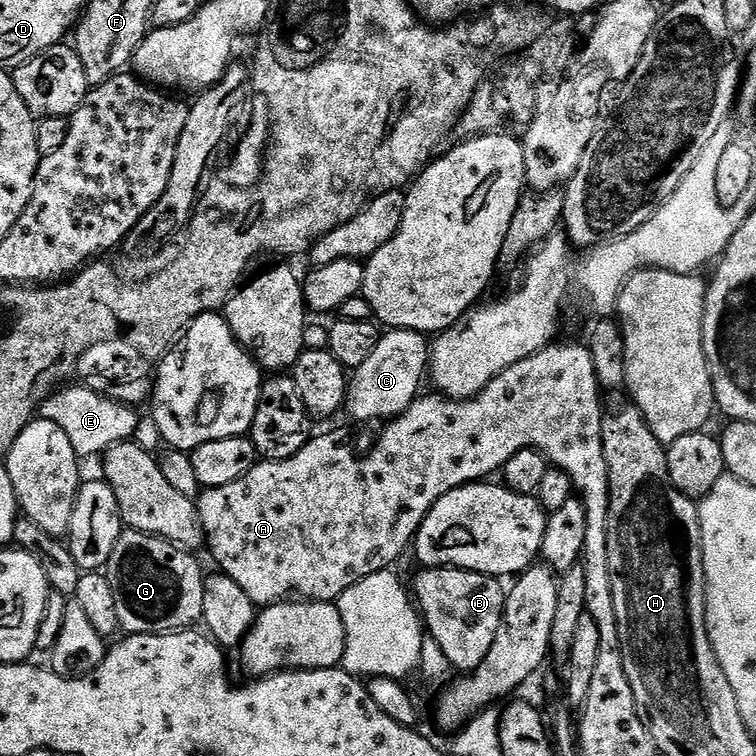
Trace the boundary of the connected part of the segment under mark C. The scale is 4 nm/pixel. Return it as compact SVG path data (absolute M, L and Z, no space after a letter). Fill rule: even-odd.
M393 328L380 337L370 358L351 373L346 412L356 420L387 422L400 416L421 395L424 371L430 368L430 340L423 332Z

